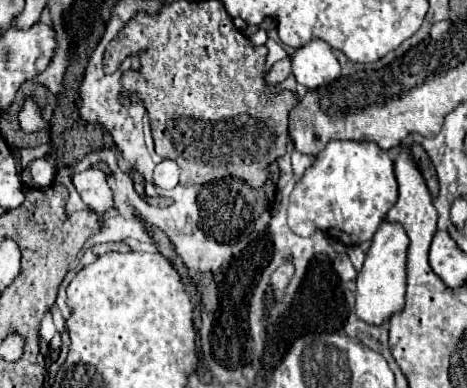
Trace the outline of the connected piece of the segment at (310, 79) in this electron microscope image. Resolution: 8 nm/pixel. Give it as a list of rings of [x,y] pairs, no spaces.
[[[309,40],[309,44],[295,48],[289,58],[297,82],[307,86],[309,90],[329,84],[341,76],[341,66],[325,40]]]

